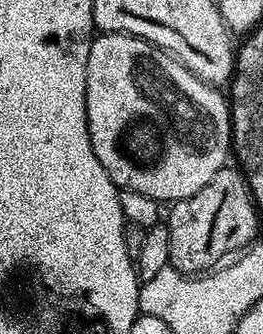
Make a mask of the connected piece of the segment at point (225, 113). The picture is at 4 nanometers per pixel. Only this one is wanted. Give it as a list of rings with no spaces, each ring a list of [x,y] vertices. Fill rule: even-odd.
[[[98,33],[92,44],[89,45],[87,56],[87,84],[85,85],[85,107],[87,108],[87,128],[91,136],[91,148],[95,156],[99,156],[99,164],[107,172],[107,176],[121,190],[131,192],[143,192],[143,196],[151,196],[159,204],[172,204],[182,202],[185,198],[195,196],[199,188],[211,184],[211,180],[220,170],[226,169],[228,160],[231,158],[231,106],[226,95],[216,86],[199,80],[182,66],[173,55],[161,50],[158,46],[152,46],[147,40],[136,38],[130,34],[106,34]]]

